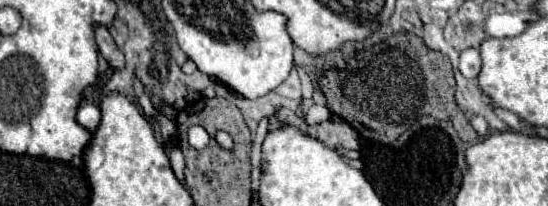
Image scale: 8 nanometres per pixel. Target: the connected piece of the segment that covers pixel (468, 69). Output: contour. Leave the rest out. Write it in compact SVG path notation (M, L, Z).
M467 48L461 52L459 70L465 78L475 78L481 72L481 54L477 48Z

